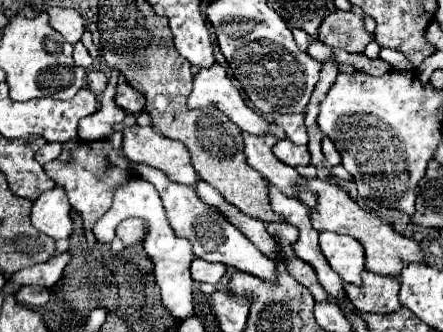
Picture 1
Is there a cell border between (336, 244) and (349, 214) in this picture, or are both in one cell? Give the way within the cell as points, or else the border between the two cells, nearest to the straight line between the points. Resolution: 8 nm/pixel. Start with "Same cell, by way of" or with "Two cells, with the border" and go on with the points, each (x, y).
Two cells, with the border (320, 232), (331, 231), (334, 233), (354, 237), (355, 240), (358, 240), (364, 246), (365, 249), (366, 270)

